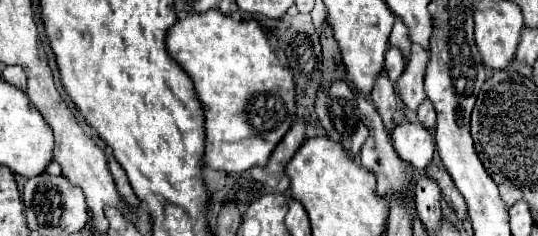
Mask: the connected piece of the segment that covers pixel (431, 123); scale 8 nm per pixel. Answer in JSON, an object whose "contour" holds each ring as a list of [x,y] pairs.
{"contour":[[[425,99],[421,103],[421,107],[417,109],[417,119],[427,127],[427,129],[433,129],[435,127],[435,109],[433,105],[429,103],[429,99]]]}

